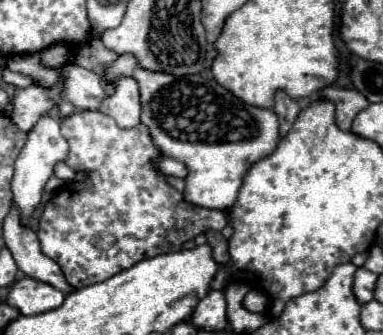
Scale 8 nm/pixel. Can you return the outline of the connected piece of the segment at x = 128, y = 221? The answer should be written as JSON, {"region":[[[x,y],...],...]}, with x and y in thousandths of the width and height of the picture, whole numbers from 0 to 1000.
{"region":[[[201,331],[159,361],[159,397],[180,427],[170,487],[196,510],[222,510],[227,528],[201,546],[175,546],[117,612],[97,701],[107,719],[107,749],[159,791],[159,809],[191,863],[227,857],[227,845],[274,839],[290,821],[347,797],[368,773],[473,749],[483,719],[504,719],[514,701],[540,690],[582,690],[593,672],[593,642],[582,630],[504,612],[436,546],[431,522],[410,504],[420,451],[399,433],[394,397],[379,373],[363,367],[347,385],[316,385],[264,331]]]}

